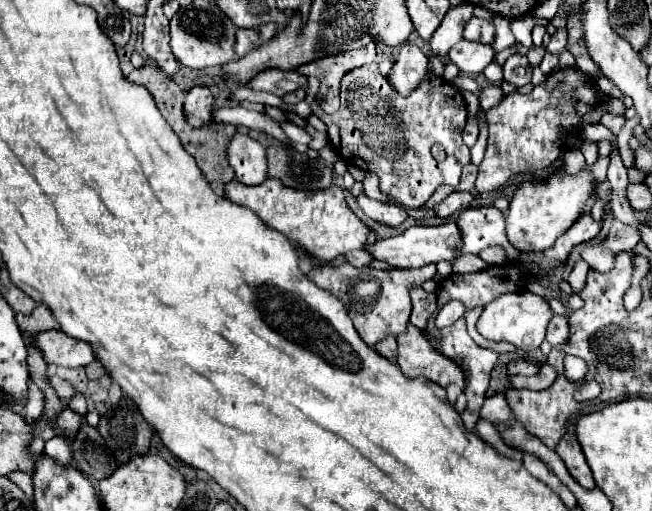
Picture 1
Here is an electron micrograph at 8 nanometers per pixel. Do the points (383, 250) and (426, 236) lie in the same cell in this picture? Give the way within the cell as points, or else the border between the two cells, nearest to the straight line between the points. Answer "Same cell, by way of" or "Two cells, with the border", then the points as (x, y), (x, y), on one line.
Same cell, by way of (383, 249), (408, 240)

